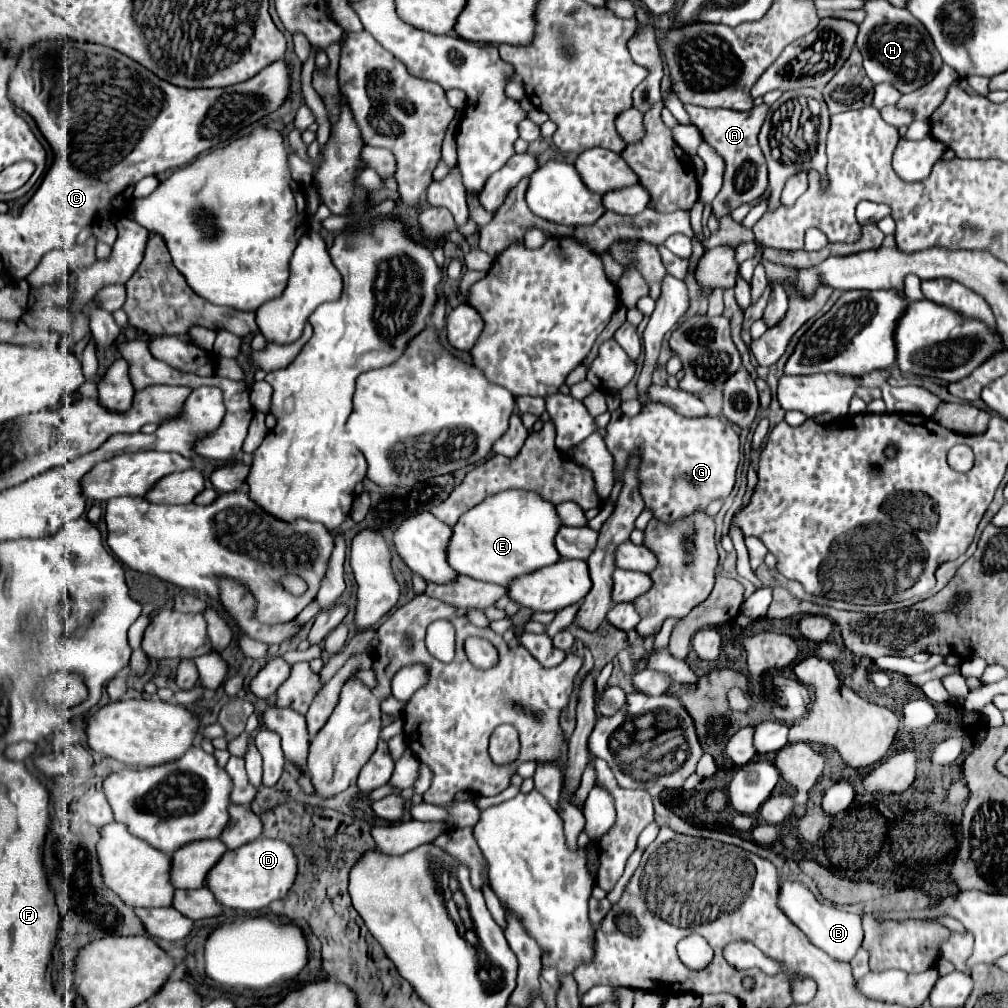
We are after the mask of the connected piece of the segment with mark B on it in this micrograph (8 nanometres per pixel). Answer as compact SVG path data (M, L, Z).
M782 880L780 882L778 908L784 912L784 916L794 926L798 926L808 936L808 940L812 940L820 950L824 950L826 954L830 954L836 960L850 962L862 944L864 930L862 930L860 916L818 902L816 896L802 882L796 882L796 880Z

